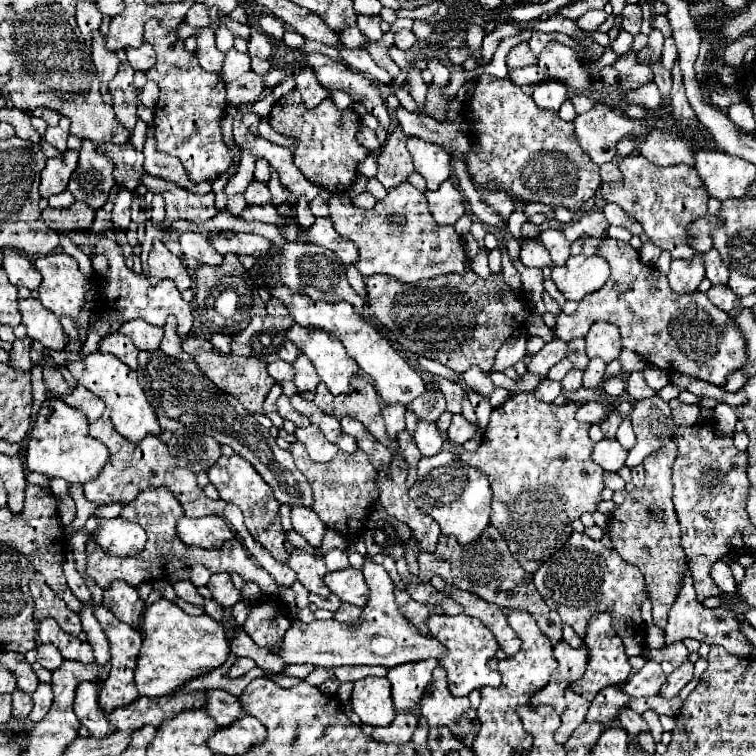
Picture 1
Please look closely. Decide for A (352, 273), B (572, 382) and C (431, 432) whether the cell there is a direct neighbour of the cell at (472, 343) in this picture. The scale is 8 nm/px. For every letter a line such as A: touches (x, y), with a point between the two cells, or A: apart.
A: touches (366, 292)
B: apart
C: apart

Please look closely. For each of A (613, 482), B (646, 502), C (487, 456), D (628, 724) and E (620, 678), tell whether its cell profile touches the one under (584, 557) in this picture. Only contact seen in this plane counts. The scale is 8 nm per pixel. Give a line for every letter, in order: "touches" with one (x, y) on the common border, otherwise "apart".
A: apart
B: touches (631, 564)
C: touches (553, 553)
D: apart
E: touches (611, 626)

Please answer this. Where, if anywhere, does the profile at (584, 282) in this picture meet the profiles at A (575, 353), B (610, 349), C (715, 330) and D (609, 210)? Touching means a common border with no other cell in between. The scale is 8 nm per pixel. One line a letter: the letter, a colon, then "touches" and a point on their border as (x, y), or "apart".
A: apart
B: apart
C: touches (605, 281)
D: apart

